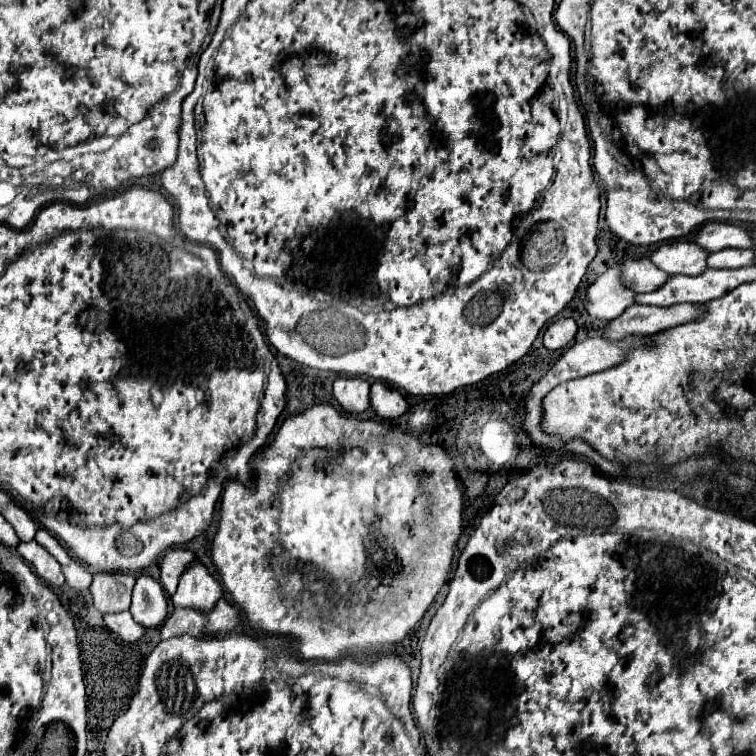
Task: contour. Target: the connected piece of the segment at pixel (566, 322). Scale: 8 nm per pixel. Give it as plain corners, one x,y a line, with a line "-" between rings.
559,319
555,323
551,323
543,335
543,345
549,351
557,351
563,349
577,333
577,323
573,319

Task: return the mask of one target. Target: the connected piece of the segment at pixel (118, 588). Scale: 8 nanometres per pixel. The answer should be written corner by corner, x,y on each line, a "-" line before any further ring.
97,573
93,575
91,595
99,613
121,613
131,605
135,577
127,573

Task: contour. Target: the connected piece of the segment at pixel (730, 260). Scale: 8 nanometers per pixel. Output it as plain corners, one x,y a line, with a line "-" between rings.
721,249
717,253
709,253
707,259
709,269
737,269
743,265
753,265
751,249

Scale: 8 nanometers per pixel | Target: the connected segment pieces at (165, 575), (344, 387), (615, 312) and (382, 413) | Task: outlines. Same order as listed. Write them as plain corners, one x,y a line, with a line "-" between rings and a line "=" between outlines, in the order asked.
169,549
165,553
163,563
161,563
161,581
169,595
173,595
177,591
179,577
193,561
195,561
195,555
185,549
=
339,377
333,383
333,397
347,413
369,409
369,383
361,377
=
619,267
607,269
587,287
587,313
595,319
611,321
635,303
635,293
619,279
=
375,381
371,385
371,407
381,419
397,419
409,409
409,403
395,387

